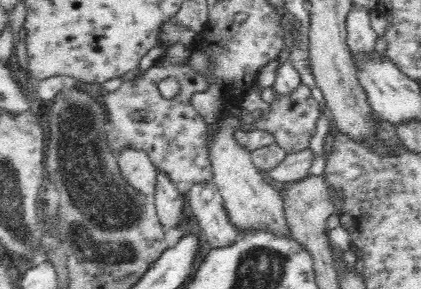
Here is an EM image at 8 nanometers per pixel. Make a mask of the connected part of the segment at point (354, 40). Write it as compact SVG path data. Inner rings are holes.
M352 4L347 14L346 35L352 52L374 52L374 42L378 36L370 26L370 10L362 5Z

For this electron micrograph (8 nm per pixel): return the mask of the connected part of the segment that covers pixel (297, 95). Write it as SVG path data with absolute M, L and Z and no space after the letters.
M306 86L296 88L292 94L281 96L274 94L274 100L268 102L266 110L254 113L251 128L260 132L267 132L274 137L274 142L278 148L282 148L287 155L296 155L306 151L310 147L310 140L316 134L318 118L320 118L320 99L310 100L310 92Z

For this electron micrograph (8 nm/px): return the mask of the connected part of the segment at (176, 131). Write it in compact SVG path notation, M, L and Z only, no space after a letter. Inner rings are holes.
M160 60L144 76L124 81L116 92L102 95L109 118L110 147L114 152L120 152L128 145L145 150L154 166L168 173L183 196L187 196L193 182L211 181L212 178L204 135L205 121L192 106L191 100L194 94L206 92L208 85L185 65L186 62L170 66ZM167 78L175 78L180 83L180 94L172 99L163 98L158 93L159 84Z

